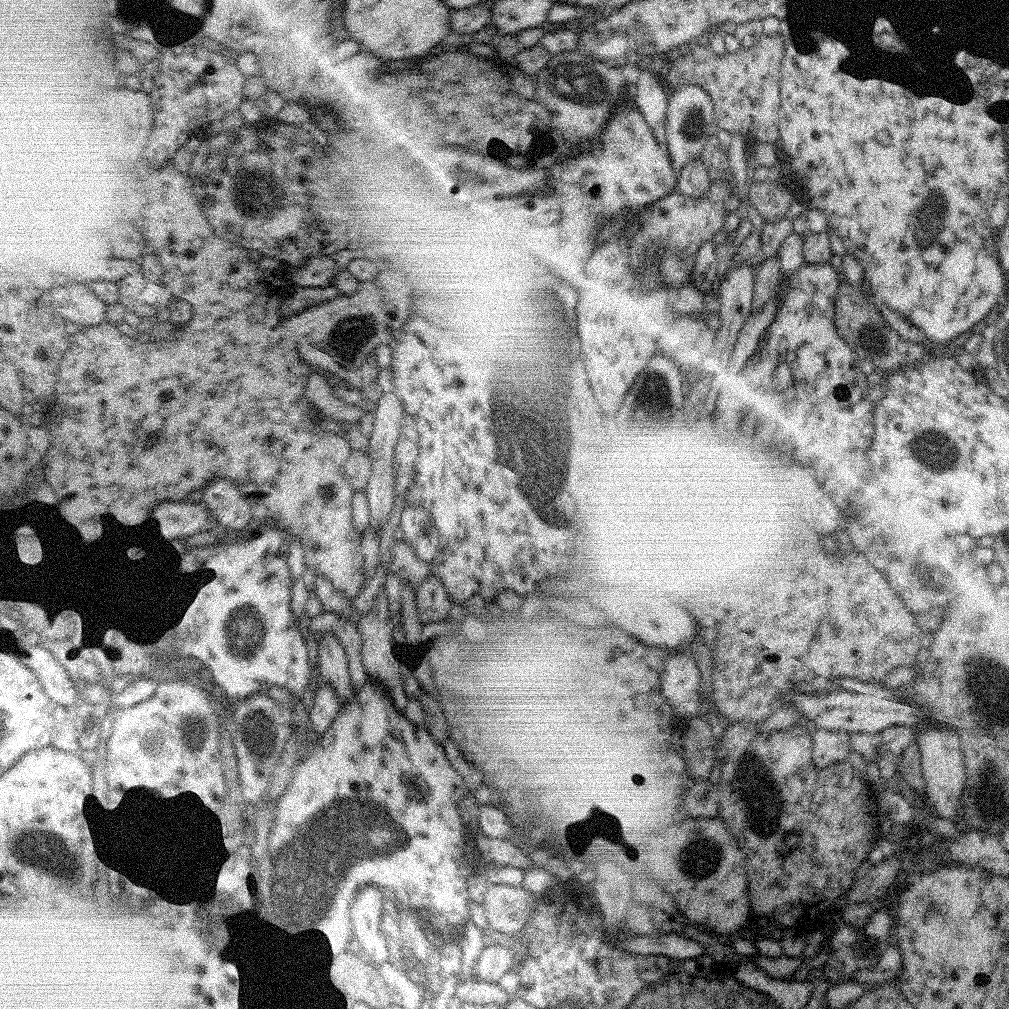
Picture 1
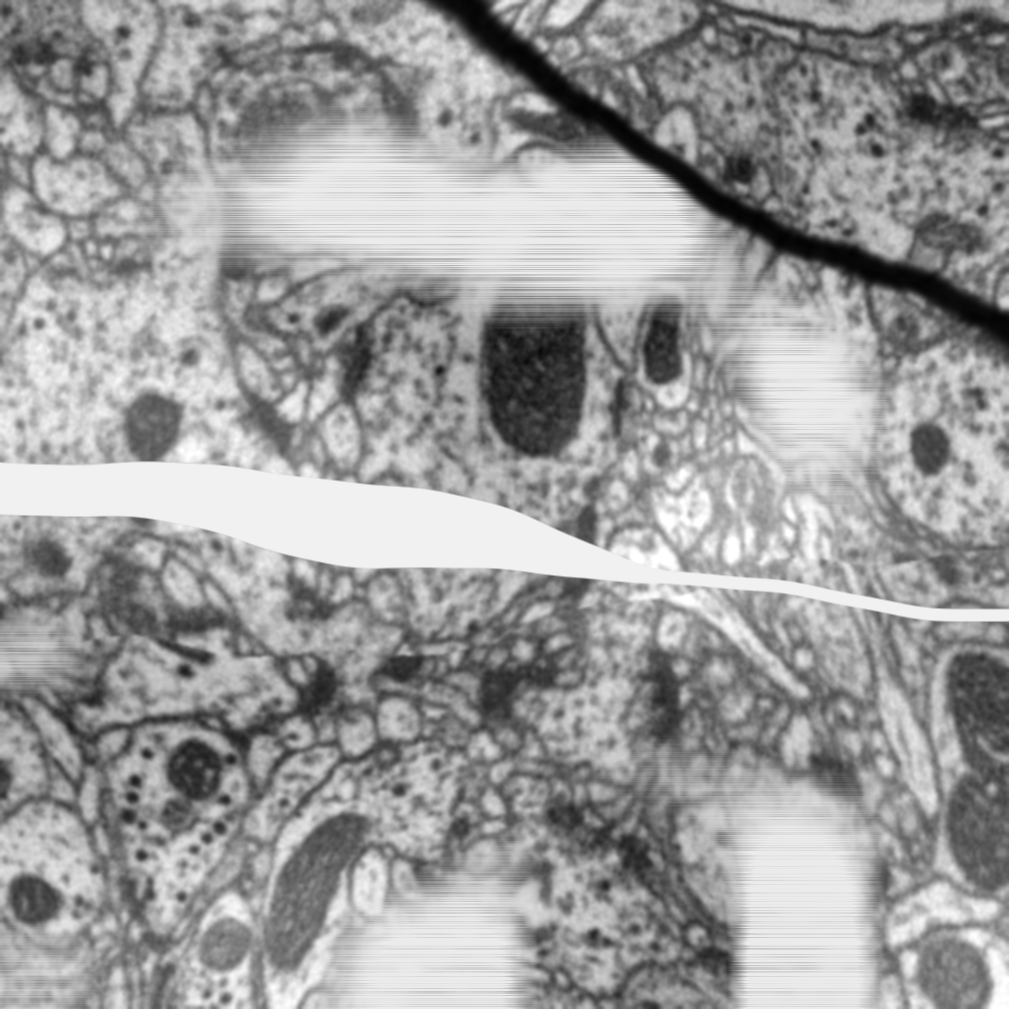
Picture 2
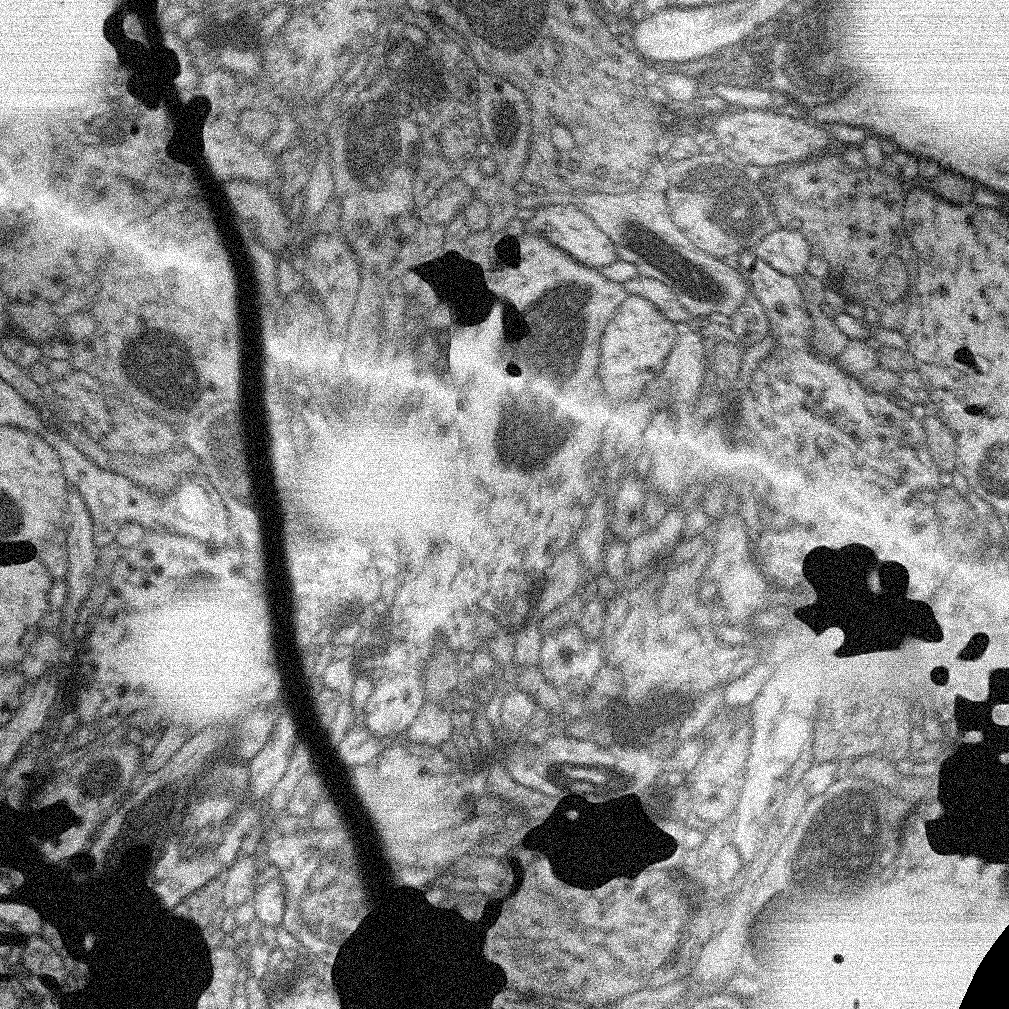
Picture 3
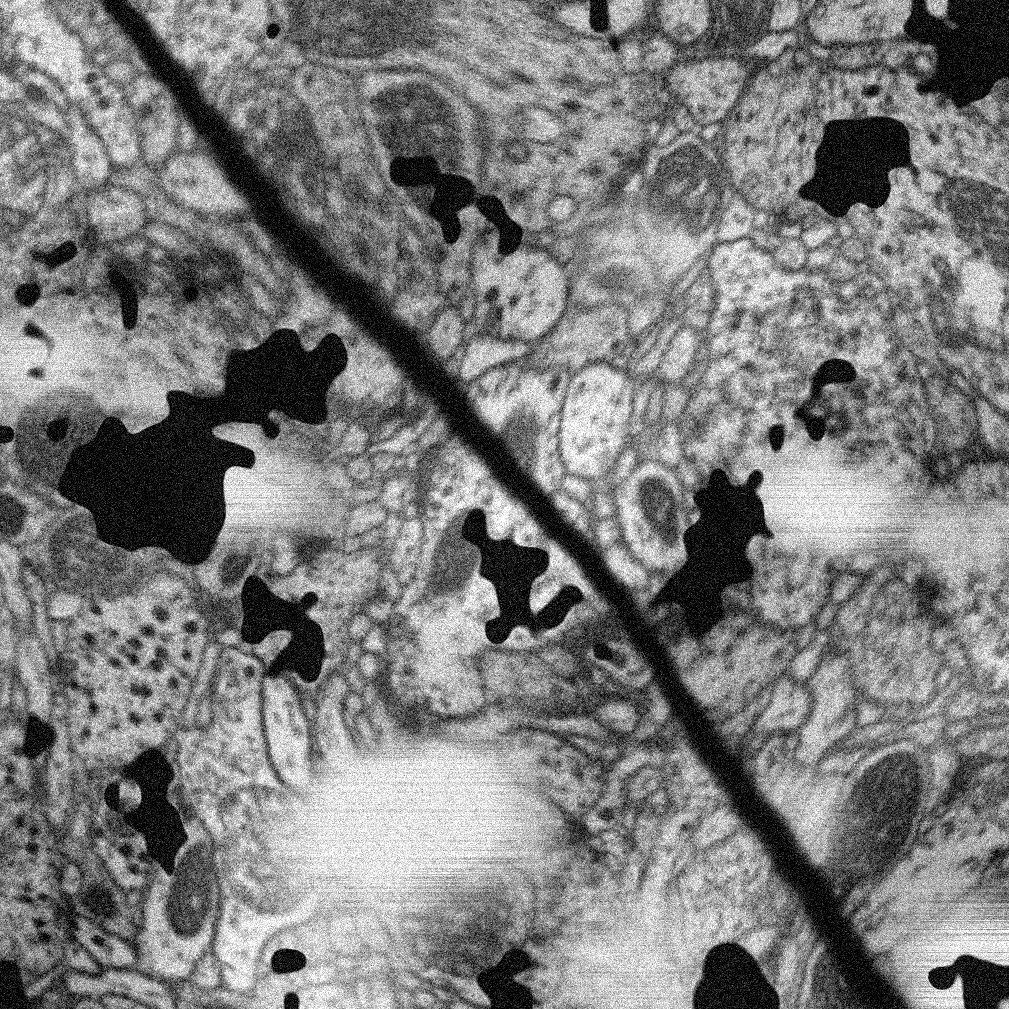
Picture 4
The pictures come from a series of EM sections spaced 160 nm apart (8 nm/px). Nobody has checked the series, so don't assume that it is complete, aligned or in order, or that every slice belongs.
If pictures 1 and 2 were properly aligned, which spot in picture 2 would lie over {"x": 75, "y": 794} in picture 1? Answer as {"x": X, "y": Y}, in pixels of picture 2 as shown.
{"x": 85, "y": 843}

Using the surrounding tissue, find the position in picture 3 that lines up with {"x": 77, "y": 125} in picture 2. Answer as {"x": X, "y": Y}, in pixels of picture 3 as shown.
{"x": 211, "y": 75}

